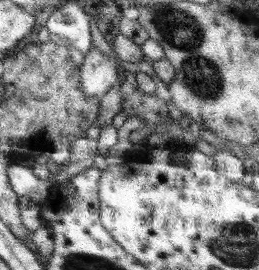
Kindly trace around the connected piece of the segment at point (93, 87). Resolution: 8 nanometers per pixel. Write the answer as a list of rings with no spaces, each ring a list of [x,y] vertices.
[[[92,46],[91,51],[84,56],[80,64],[83,91],[100,99],[118,81],[116,67],[97,47]]]

